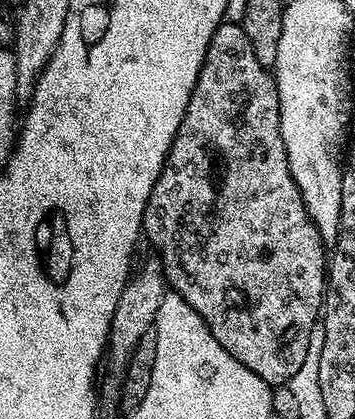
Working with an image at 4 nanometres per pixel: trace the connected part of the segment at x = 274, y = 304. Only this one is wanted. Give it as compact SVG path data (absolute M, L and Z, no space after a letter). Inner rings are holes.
M220 23L218 29L207 46L207 56L203 62L201 73L197 77L197 85L189 97L189 105L185 109L185 117L173 137L173 145L167 154L165 165L157 177L151 190L149 201L143 214L142 234L156 247L157 258L163 262L163 276L167 278L170 290L177 292L199 316L205 321L209 333L217 337L217 341L245 369L257 373L265 382L272 385L287 385L290 378L300 369L305 358L306 345L309 342L309 331L320 318L325 302L325 244L319 238L315 223L305 209L305 201L289 173L289 161L285 153L285 141L281 141L281 117L279 116L279 94L274 74L257 61L257 53L253 53L253 45L249 45L249 37L245 37L242 26L237 23Z

